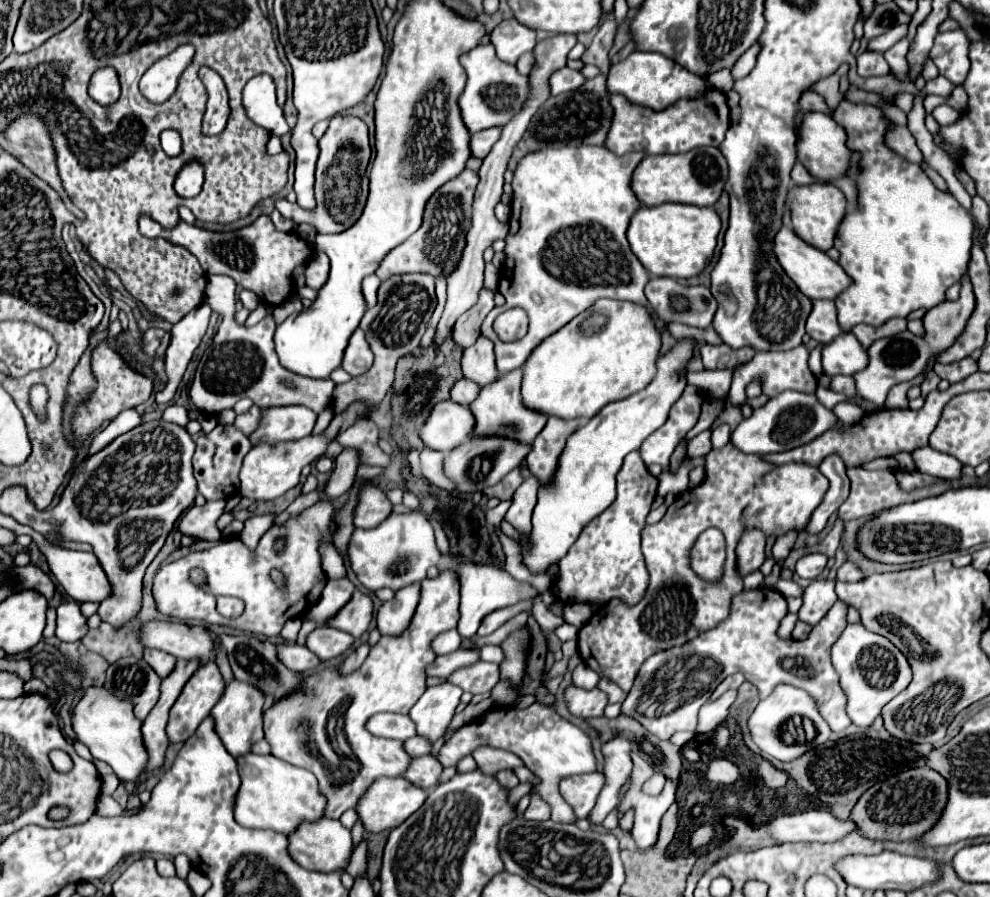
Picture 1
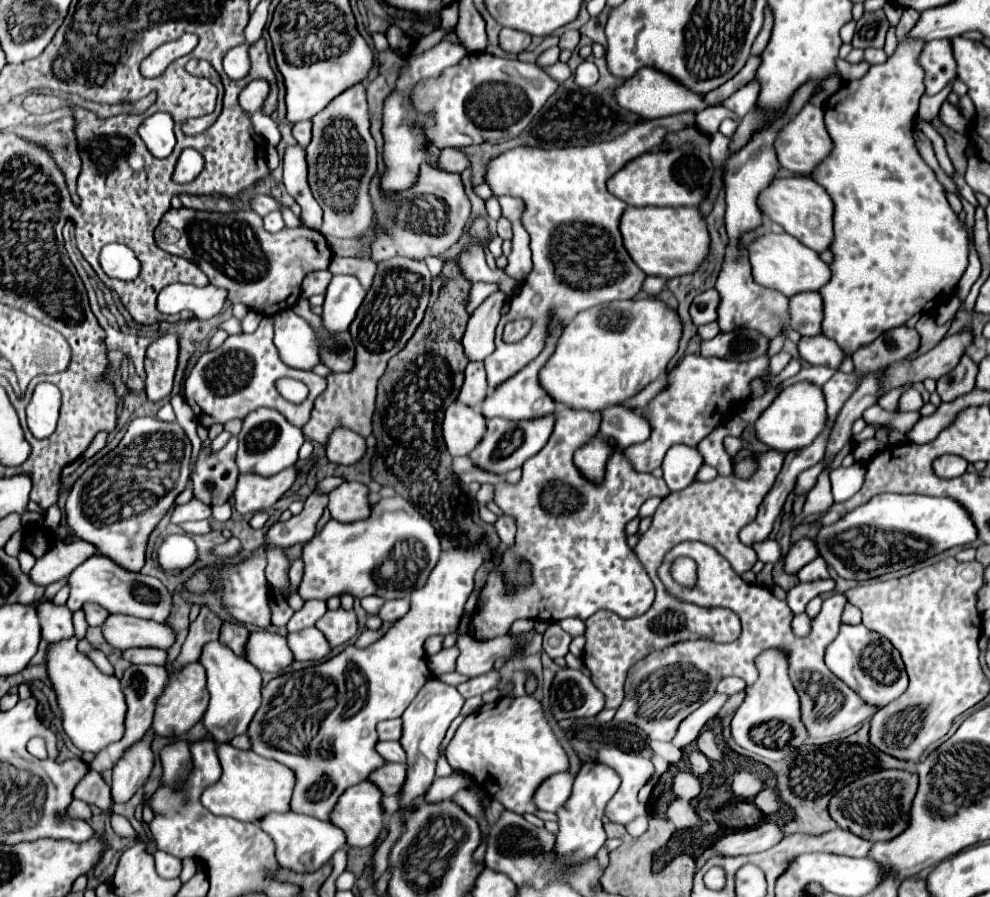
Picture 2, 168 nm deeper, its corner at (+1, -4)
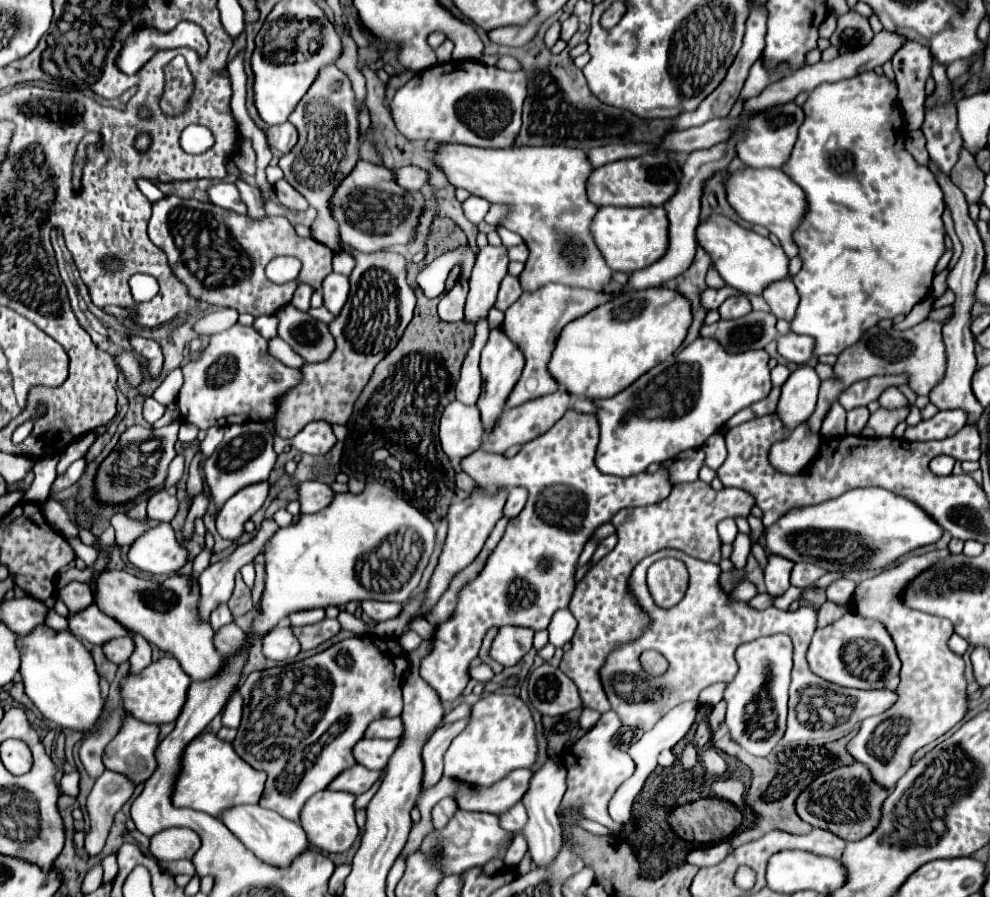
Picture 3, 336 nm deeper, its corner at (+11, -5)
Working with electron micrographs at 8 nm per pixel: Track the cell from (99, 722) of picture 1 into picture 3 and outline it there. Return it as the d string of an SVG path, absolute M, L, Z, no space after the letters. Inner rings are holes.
M39 625L33 633L17 639L21 651L21 675L27 697L35 703L41 715L63 729L75 733L89 733L89 727L101 719L105 711L105 699L99 687L99 675L91 653L69 631L53 631L47 625Z

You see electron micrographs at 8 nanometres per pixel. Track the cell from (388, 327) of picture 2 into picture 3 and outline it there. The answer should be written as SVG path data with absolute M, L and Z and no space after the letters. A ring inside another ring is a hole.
M347 245L345 249L353 255L357 265L355 273L351 273L349 299L329 325L337 347L327 361L313 365L305 363L301 367L303 381L281 399L275 425L277 435L283 439L293 439L307 423L317 419L347 425L353 405L367 385L375 365L397 345L413 317L415 293L407 283L409 261L399 253L361 253Z

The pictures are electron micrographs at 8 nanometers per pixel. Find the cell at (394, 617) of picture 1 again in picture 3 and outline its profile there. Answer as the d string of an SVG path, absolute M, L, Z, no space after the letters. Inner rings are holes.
M365 601L363 611L373 621L387 621L401 613L401 603L381 603L381 601Z

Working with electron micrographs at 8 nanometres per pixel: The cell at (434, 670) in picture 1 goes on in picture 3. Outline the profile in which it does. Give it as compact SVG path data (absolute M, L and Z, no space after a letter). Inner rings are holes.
M501 627L493 645L489 649L489 657L503 667L513 667L519 663L529 649L533 647L533 631L525 627Z

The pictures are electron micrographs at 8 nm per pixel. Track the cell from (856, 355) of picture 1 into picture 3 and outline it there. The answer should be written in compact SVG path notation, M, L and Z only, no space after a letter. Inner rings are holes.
M793 331L787 333L787 335L781 335L777 339L777 353L781 357L785 357L787 361L797 363L797 365L805 365L811 357L815 357L813 347L815 347L815 339L813 337L797 335Z

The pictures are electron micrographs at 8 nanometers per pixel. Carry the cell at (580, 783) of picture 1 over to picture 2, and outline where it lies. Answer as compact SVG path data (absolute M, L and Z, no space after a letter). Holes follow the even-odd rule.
M559 772L549 776L539 784L539 788L533 794L533 802L539 810L555 812L563 802L567 800L567 794L571 794L571 782L575 774L571 772Z

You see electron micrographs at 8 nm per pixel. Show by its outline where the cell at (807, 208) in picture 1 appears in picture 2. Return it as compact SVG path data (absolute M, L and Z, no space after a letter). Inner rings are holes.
M789 176L775 178L761 194L759 208L769 222L781 224L787 234L797 238L801 244L815 252L823 252L831 246L833 238L833 202L829 194L813 182L809 176Z

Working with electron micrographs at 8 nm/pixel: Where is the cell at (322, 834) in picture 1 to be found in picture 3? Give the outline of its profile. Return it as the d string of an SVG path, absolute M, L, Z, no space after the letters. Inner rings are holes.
M239 805L239 807L233 807L233 809L229 809L229 811L225 811L221 815L221 821L227 825L227 829L233 835L237 835L237 839L249 851L253 851L261 861L265 861L269 865L287 867L297 855L301 855L305 849L309 849L309 841L307 841L305 829L299 823L289 821L289 819L277 815L275 811L263 809L259 805Z

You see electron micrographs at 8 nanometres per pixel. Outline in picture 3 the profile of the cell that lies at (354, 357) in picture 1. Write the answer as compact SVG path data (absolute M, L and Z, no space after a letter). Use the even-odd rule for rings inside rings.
M291 303L277 311L279 337L291 345L307 363L321 363L335 351L335 339L327 323L313 319L305 311L297 311Z

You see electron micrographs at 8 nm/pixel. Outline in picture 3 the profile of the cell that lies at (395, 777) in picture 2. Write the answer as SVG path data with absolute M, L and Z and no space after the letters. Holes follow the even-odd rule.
M353 765L329 784L329 790L345 791L357 796L371 789L371 785L379 781L381 775L381 771L369 771L367 767Z

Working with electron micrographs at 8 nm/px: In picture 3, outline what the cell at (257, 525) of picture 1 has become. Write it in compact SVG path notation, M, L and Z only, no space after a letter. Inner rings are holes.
M161 523L159 527L141 535L127 553L129 561L147 573L155 575L173 575L187 561L187 547L173 537L173 529L169 523Z

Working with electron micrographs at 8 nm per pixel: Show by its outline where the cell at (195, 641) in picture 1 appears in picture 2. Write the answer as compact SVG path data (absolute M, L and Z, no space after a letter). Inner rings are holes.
M109 614L101 630L105 640L117 650L145 648L145 646L167 650L175 640L169 624L147 622L147 620L141 620L135 616L123 616L123 614Z

